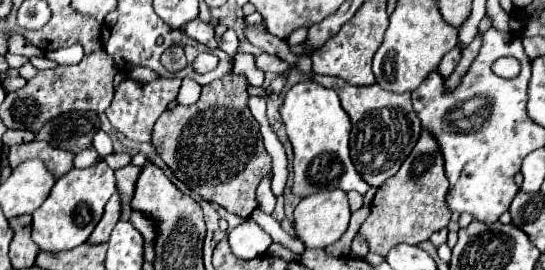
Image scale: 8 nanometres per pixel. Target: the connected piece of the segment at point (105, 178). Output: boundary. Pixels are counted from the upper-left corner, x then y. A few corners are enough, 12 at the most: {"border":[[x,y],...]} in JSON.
{"border":[[105,161],[55,181],[33,213],[51,253],[83,245],[115,193]]}

